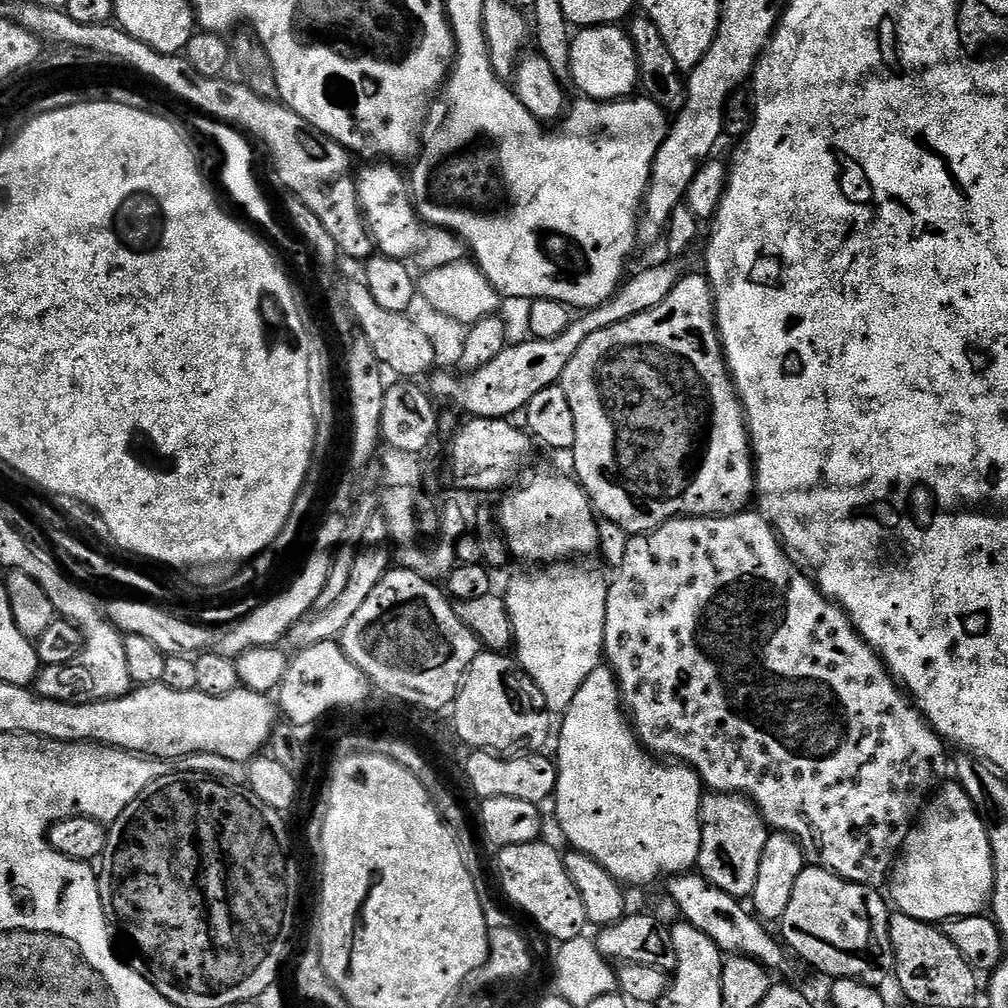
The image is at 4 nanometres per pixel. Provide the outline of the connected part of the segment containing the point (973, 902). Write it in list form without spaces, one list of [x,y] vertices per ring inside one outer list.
[[[951,782],[941,783],[938,791],[927,801],[926,807],[921,811],[917,821],[913,824],[912,829],[908,832],[908,837],[905,838],[903,846],[901,846],[896,858],[895,864],[892,865],[890,873],[890,884],[892,880],[892,900],[891,903],[895,905],[899,911],[907,914],[910,918],[918,918],[919,920],[926,920],[929,922],[947,922],[958,916],[974,916],[985,911],[986,905],[989,903],[992,894],[992,883],[994,882],[994,866],[992,865],[992,855],[990,854],[990,842],[988,835],[984,829],[984,823],[978,813],[976,807],[970,802],[970,798],[960,787],[959,783]]]

